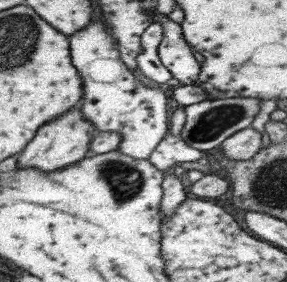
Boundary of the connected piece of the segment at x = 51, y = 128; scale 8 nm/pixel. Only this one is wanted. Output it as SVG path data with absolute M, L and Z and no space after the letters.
M78 101L63 115L40 125L32 139L20 151L16 167L36 167L42 173L52 173L68 165L74 165L76 161L88 155L89 143L94 132L95 127L82 115L80 101Z

